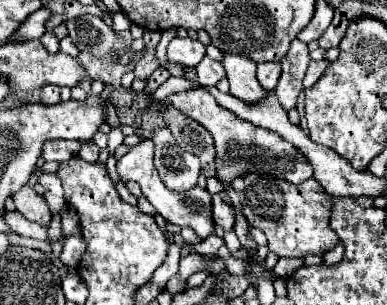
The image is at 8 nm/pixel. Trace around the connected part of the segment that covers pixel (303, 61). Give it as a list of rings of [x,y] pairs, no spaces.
[[[298,38],[290,44],[290,50],[282,58],[282,76],[278,80],[278,86],[274,88],[274,94],[278,96],[282,108],[290,110],[296,106],[298,94],[302,90],[302,78],[306,74],[306,68],[310,64],[308,46],[302,44]]]

